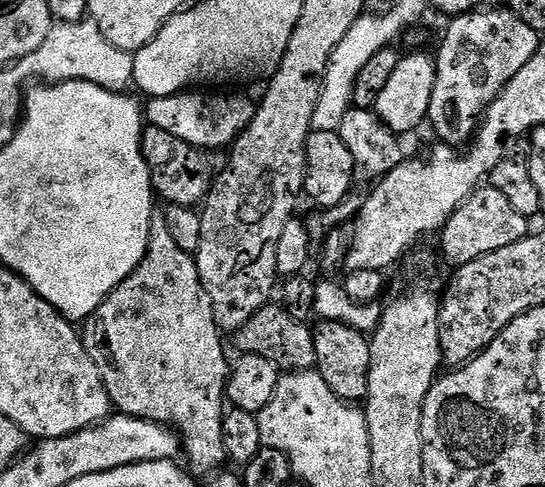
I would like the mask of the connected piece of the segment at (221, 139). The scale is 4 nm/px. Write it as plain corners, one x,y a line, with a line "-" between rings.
189,90
173,96
151,97
146,104
147,123
158,126
158,130
166,130
166,134
174,134
174,138
182,138
182,142
190,142
190,146
201,150
227,149
243,134
246,126
250,126
256,113
257,101
240,92
212,91
216,90

